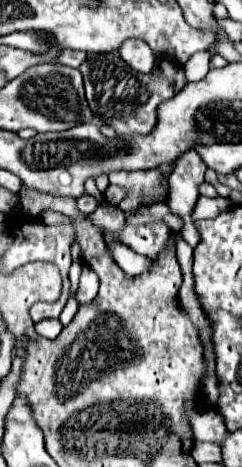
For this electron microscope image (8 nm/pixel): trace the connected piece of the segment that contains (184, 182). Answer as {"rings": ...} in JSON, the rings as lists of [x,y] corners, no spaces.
{"rings":[[[188,150],[174,162],[174,172],[168,180],[170,192],[166,204],[176,216],[182,218],[182,236],[192,248],[196,248],[200,242],[200,232],[196,228],[192,212],[200,198],[198,186],[204,182],[204,172],[206,166],[202,160],[198,160],[198,154],[194,150]]]}

